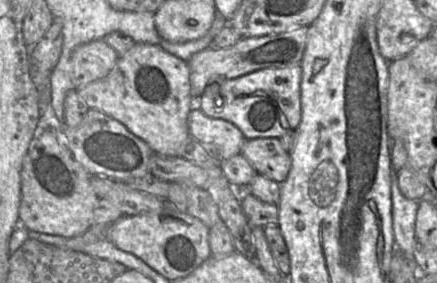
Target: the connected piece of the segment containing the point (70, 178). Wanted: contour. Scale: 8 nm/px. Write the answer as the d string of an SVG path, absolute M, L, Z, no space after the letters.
M47 128L36 135L32 140L25 156L21 171L21 202L19 207L19 220L30 230L49 235L74 238L84 234L93 225L94 210L99 201L91 183L91 175L73 157L66 146L64 134L52 128Z

